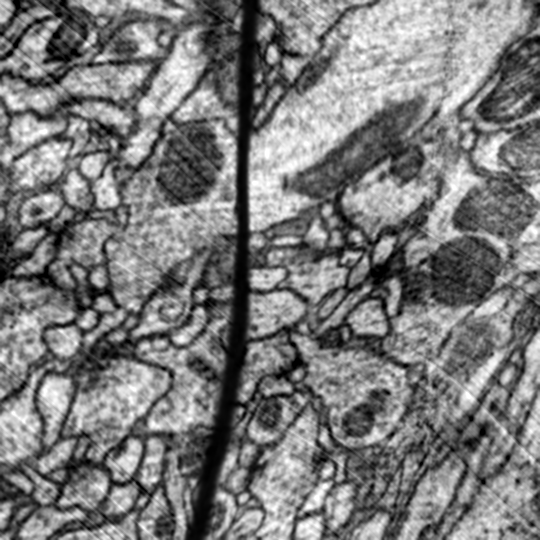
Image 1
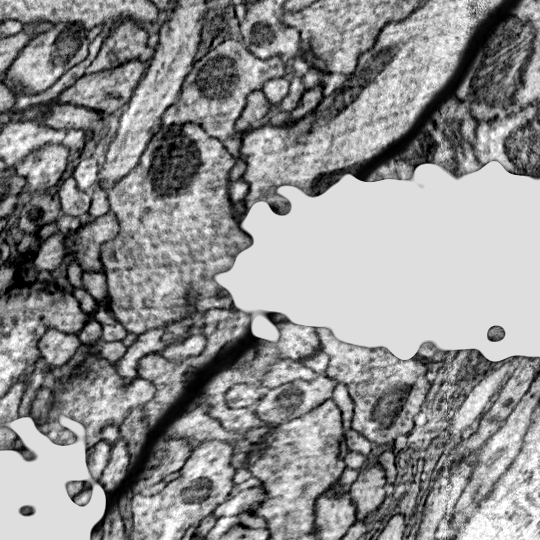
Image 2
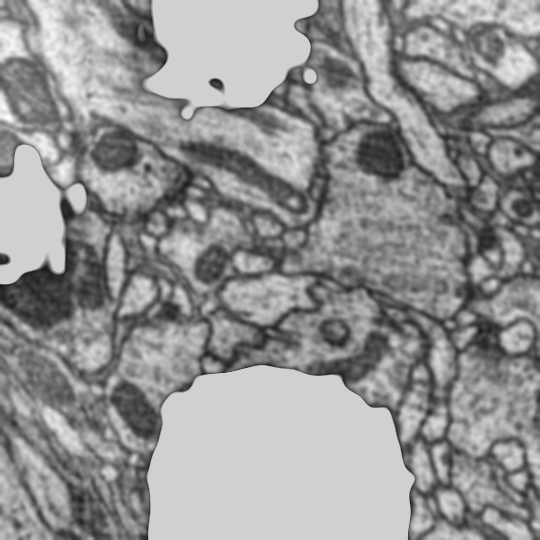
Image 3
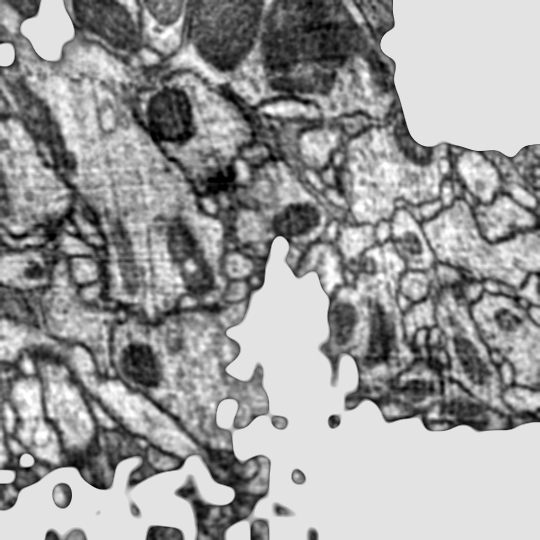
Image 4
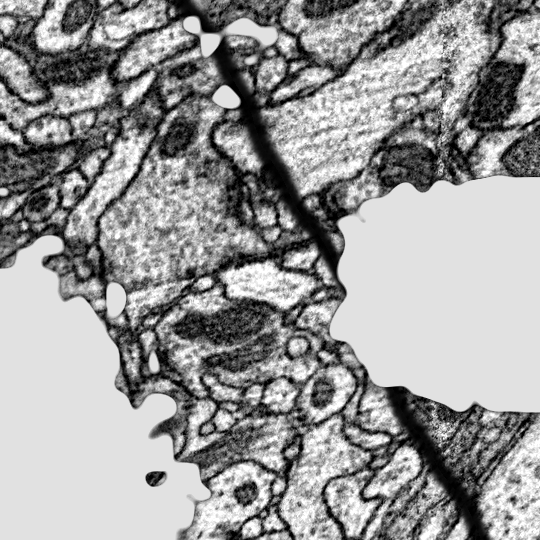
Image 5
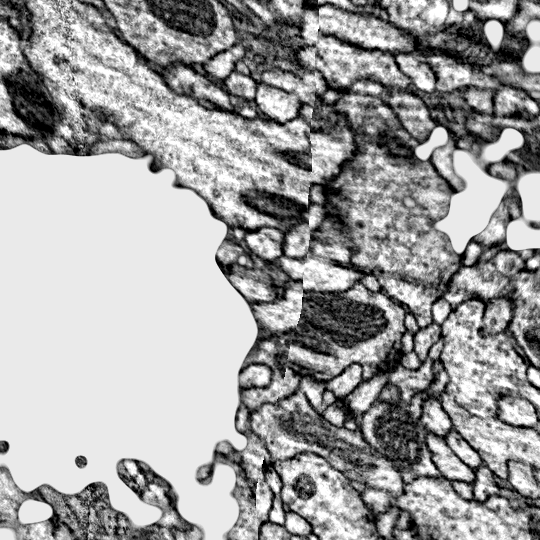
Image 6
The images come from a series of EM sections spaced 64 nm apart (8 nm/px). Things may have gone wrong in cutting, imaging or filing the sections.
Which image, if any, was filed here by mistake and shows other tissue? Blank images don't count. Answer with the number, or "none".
none

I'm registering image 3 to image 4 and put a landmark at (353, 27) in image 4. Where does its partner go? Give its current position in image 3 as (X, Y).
(34, 328)

